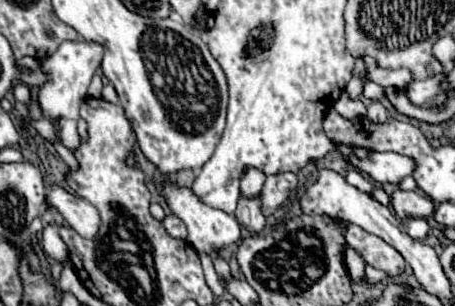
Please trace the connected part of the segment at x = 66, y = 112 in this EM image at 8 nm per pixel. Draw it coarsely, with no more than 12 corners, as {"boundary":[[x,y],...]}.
{"boundary":[[63,41],[41,63],[43,119],[71,151],[103,47]]}

